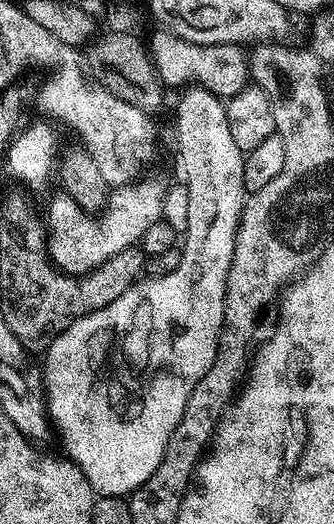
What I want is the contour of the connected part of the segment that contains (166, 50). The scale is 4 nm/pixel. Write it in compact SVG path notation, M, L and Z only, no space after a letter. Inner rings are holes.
M158 29L153 39L148 39L147 49L162 83L166 87L188 87L196 84L211 91L216 98L228 100L243 92L251 82L250 55L242 47L231 44L195 44L183 40L170 30ZM189 82L189 83L188 83Z

